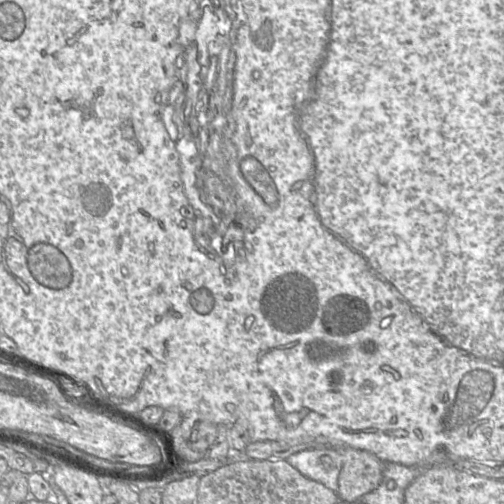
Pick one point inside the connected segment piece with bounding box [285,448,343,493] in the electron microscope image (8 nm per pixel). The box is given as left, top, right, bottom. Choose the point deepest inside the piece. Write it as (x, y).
(323, 465)

